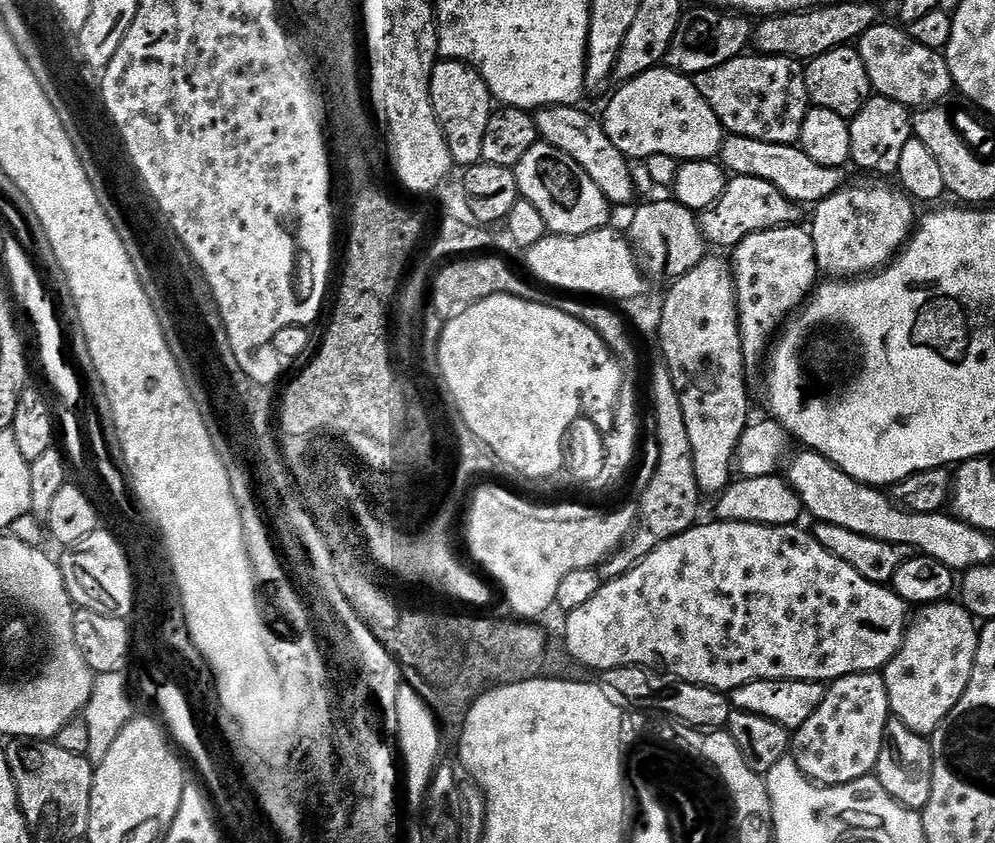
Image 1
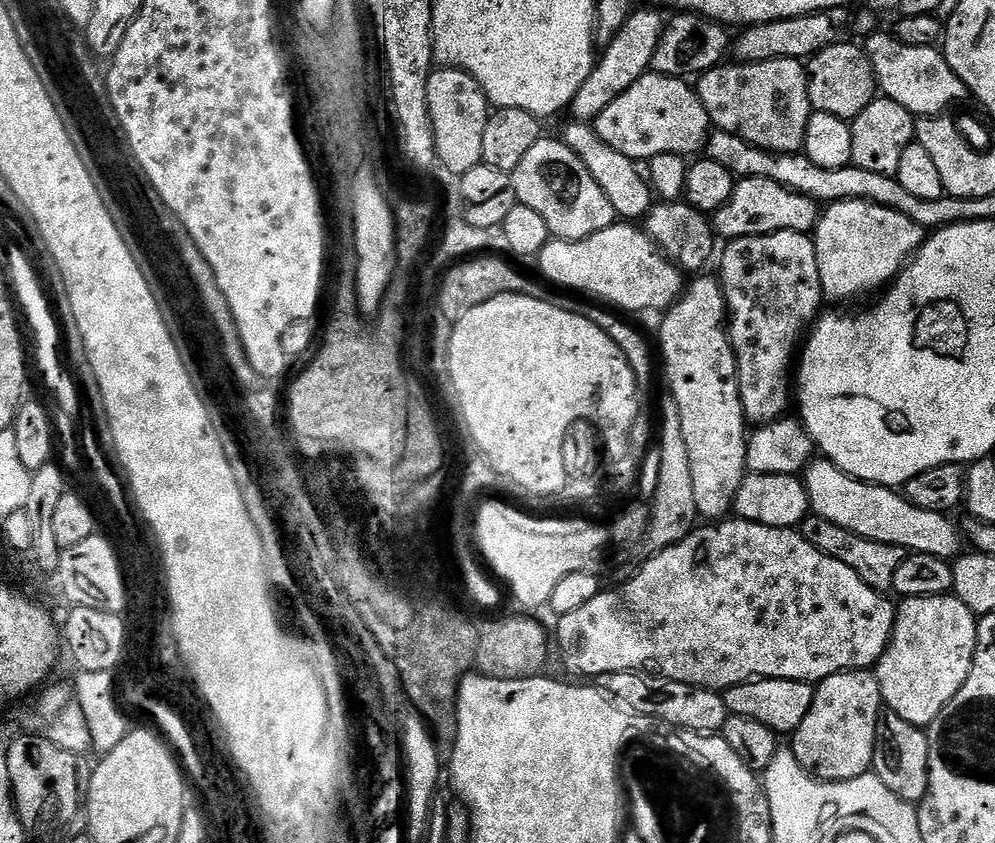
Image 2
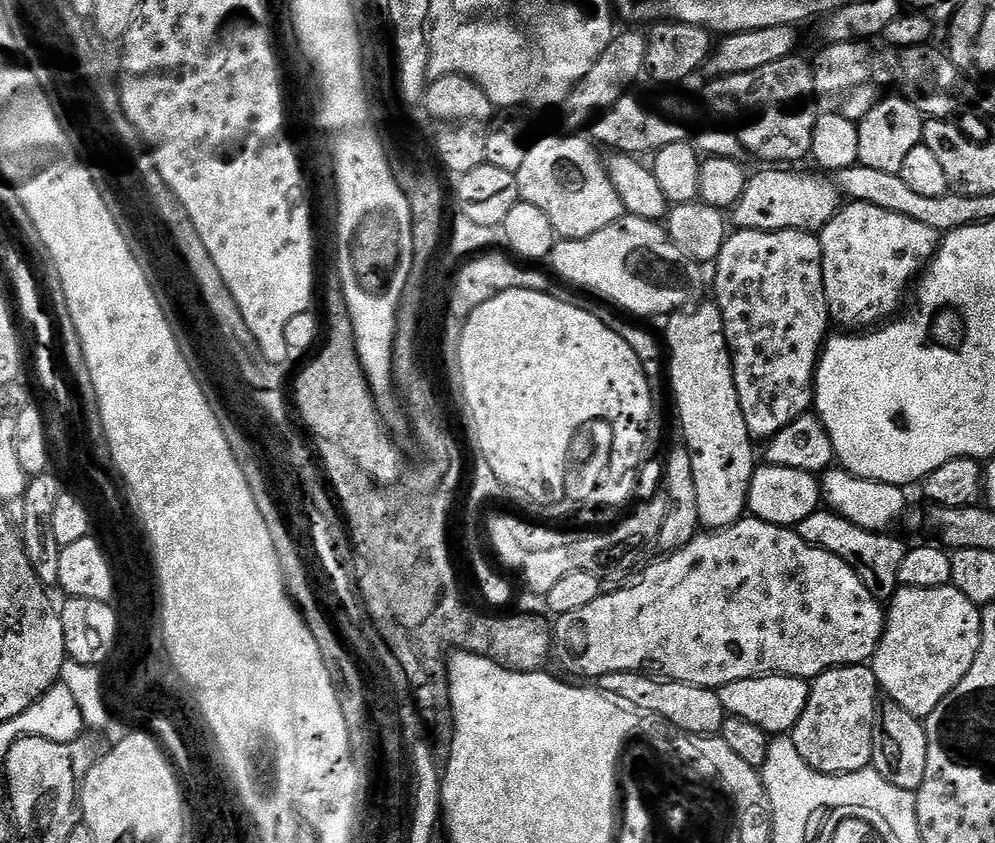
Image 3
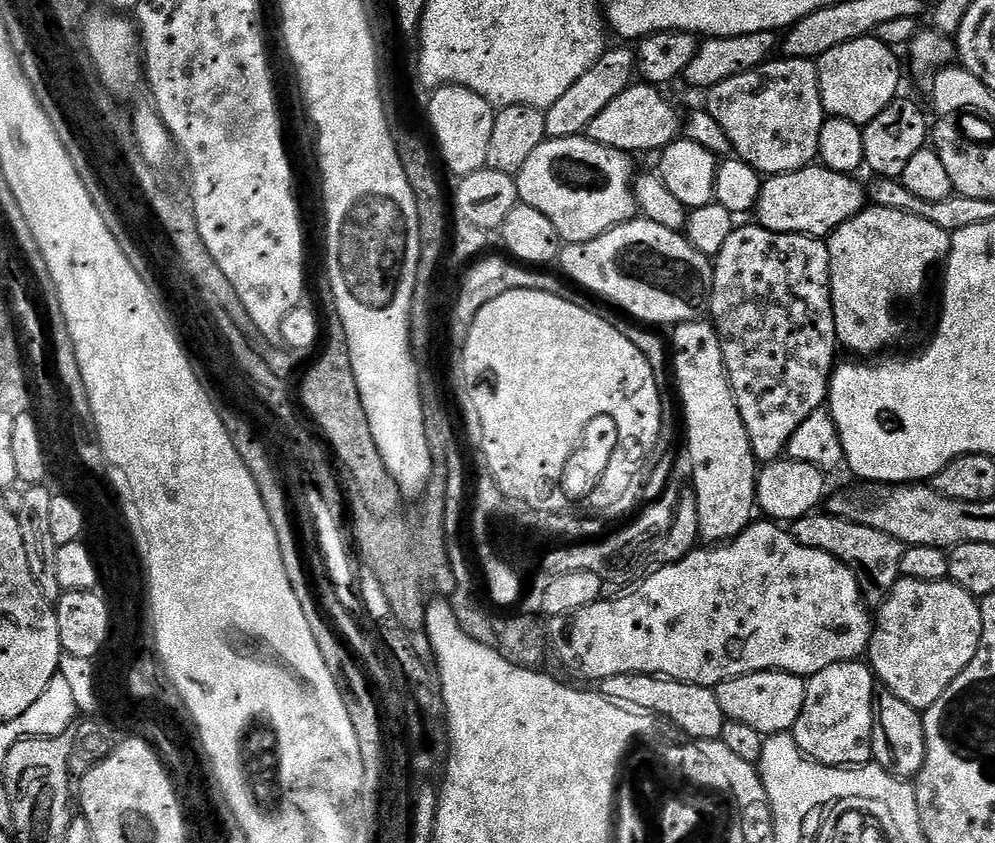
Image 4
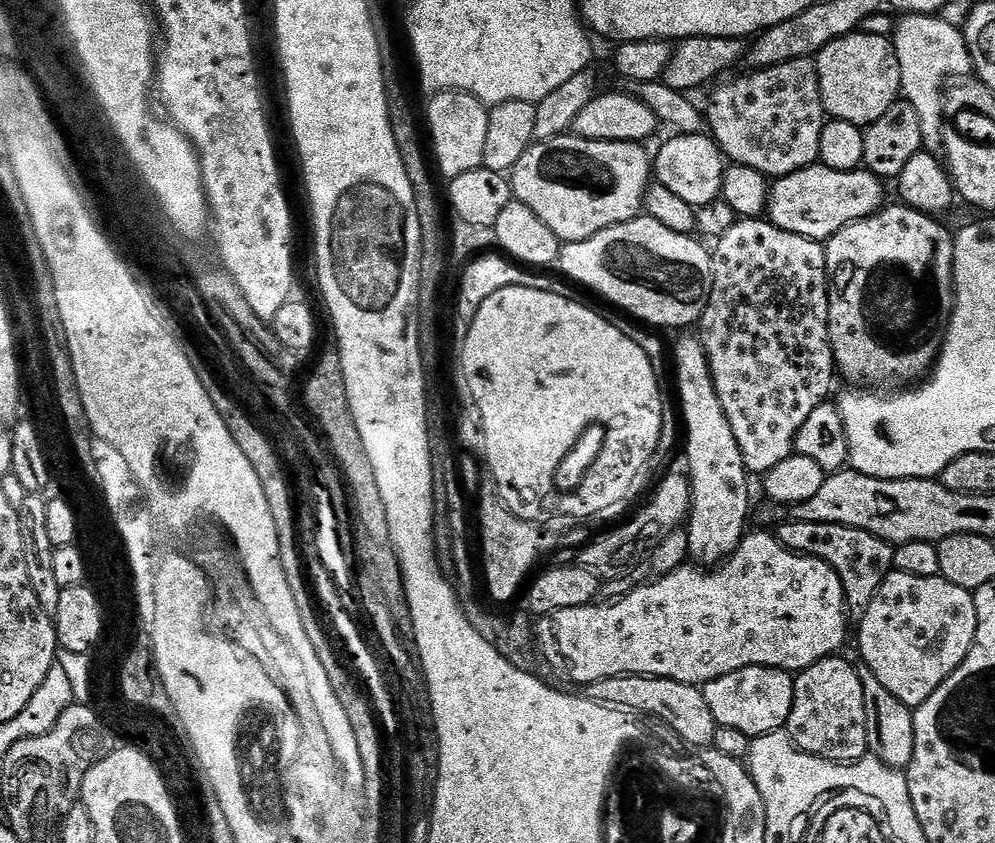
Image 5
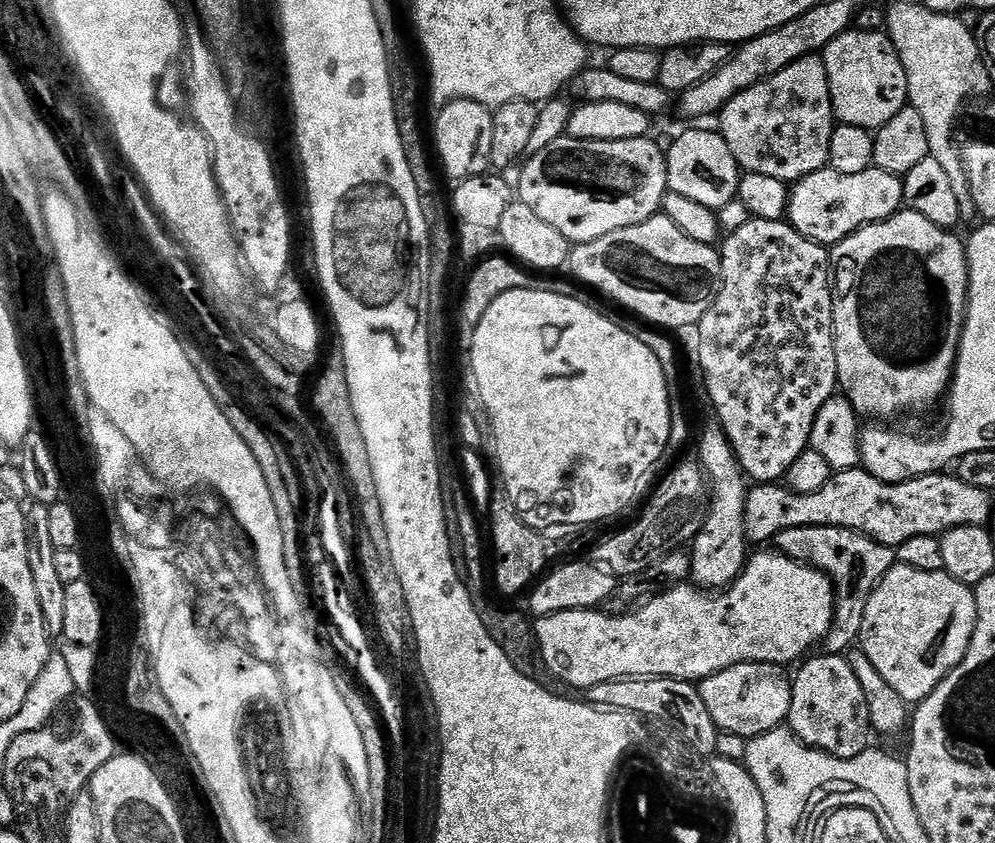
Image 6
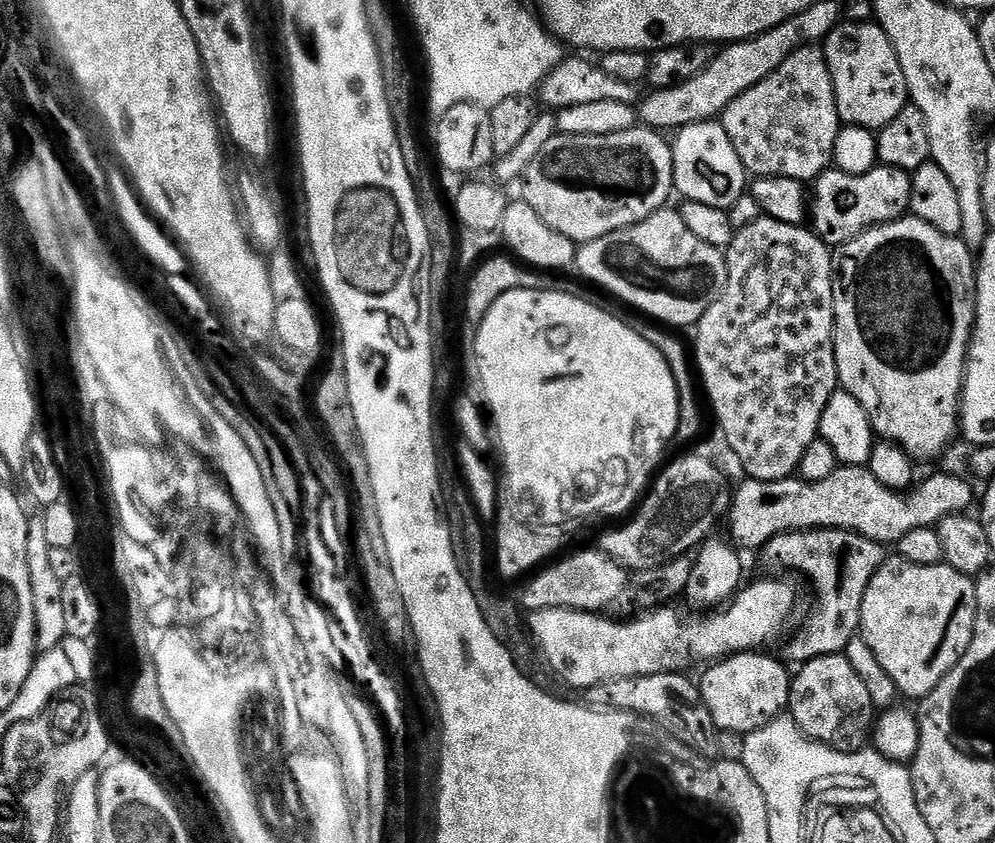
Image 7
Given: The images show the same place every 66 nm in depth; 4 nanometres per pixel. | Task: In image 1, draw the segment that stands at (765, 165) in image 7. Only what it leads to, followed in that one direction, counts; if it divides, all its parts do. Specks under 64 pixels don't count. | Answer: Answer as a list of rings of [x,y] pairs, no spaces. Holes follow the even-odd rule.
[[[745,54],[735,56],[730,62],[722,62],[722,66],[714,66],[714,70],[706,70],[694,77],[696,88],[710,102],[710,110],[718,114],[718,122],[722,122],[725,133],[746,138],[758,138],[758,142],[778,142],[779,144],[796,144],[802,134],[802,122],[810,107],[805,65],[789,56],[761,56]]]

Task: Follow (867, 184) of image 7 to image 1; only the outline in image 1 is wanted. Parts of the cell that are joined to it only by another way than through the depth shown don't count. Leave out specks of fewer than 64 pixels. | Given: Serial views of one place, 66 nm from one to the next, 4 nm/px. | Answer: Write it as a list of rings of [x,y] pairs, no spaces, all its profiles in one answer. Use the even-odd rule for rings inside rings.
[[[732,176],[729,179],[726,190],[714,206],[710,206],[705,212],[699,213],[700,229],[705,241],[712,244],[713,249],[731,250],[735,248],[742,238],[750,234],[758,234],[762,230],[771,228],[786,228],[801,223],[801,205],[788,200],[778,186],[770,186],[770,182],[762,182],[762,178],[746,178],[745,176]]]

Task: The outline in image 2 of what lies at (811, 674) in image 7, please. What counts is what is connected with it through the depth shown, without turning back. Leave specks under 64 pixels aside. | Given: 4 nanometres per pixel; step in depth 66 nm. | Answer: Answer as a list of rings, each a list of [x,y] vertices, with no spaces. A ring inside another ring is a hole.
[[[875,671],[839,672],[819,681],[815,689],[810,714],[802,718],[802,726],[790,736],[794,758],[818,780],[842,782],[869,775],[878,747],[876,735],[882,732],[884,702]]]

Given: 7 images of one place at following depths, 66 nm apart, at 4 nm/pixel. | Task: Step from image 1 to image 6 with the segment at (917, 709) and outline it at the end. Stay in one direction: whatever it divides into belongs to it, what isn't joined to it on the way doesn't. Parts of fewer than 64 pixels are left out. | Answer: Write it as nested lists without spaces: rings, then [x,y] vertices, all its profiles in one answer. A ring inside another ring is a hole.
[[[897,562],[881,578],[866,602],[858,644],[866,658],[874,662],[874,670],[886,678],[886,686],[891,686],[905,704],[915,706],[947,678],[962,658],[966,658],[977,618],[976,594],[969,585],[958,582],[958,578],[945,571],[914,570],[914,566]]]

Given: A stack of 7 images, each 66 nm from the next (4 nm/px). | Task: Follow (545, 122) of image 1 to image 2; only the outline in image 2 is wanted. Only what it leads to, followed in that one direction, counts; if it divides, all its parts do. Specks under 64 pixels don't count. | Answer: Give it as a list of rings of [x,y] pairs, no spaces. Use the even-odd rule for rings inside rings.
[[[568,122],[562,139],[570,150],[574,150],[574,154],[578,154],[578,158],[582,158],[582,162],[586,162],[586,170],[594,174],[594,182],[598,182],[606,198],[610,198],[617,217],[628,222],[640,222],[647,217],[654,207],[654,191],[651,183],[637,173],[634,160],[626,158],[626,154],[618,154],[614,146],[606,146],[595,127],[588,122]]]

